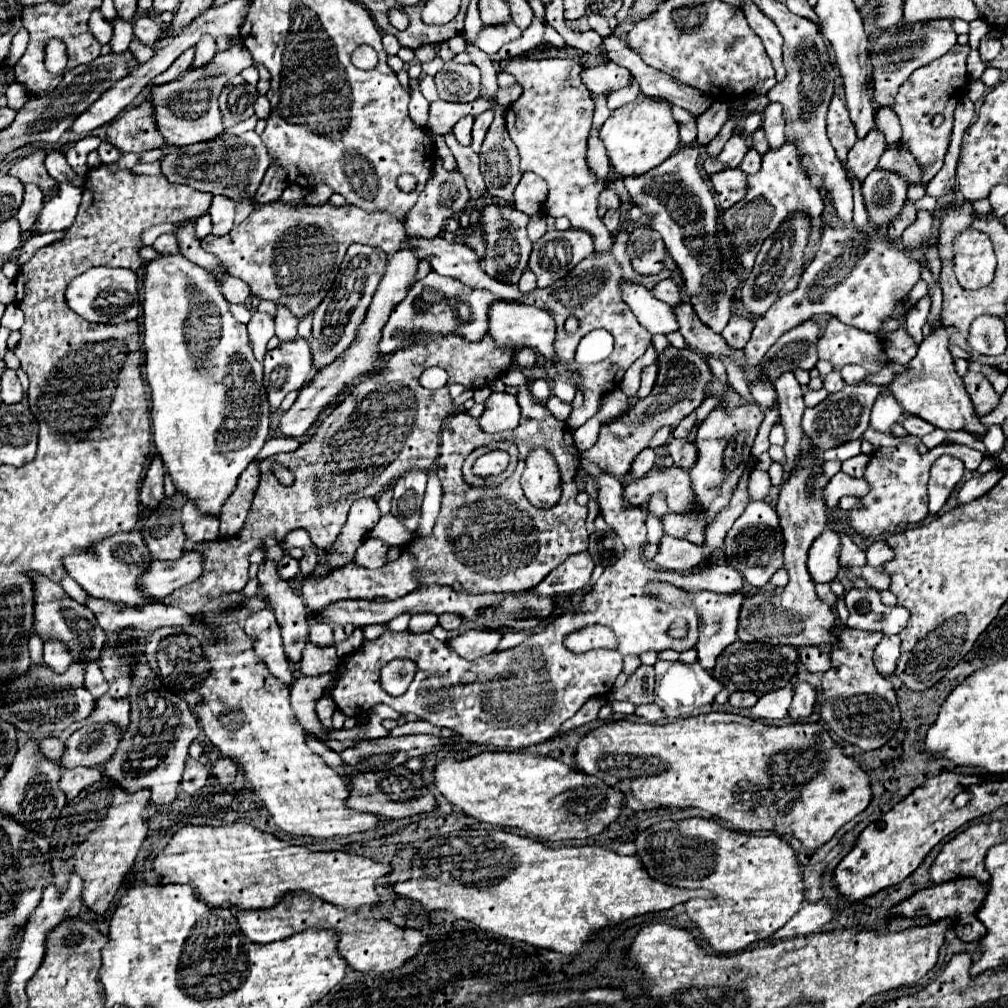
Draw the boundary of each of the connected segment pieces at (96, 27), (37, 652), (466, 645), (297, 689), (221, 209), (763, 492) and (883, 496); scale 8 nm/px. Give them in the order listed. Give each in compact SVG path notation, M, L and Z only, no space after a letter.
M94 9L94 11L90 13L88 29L90 29L90 33L92 33L92 35L102 43L102 45L108 43L108 41L112 39L112 25L102 17L100 9Z
M32 631L32 635L30 635L28 647L30 647L32 665L40 665L40 663L42 663L42 641L40 641L40 637L38 637L34 631Z
M466 631L462 635L456 635L448 641L448 645L464 659L474 661L482 655L488 655L496 649L496 645L502 639L502 631Z
M300 673L300 677L296 677L292 691L290 691L290 705L296 713L296 719L304 725L306 731L310 731L312 735L316 735L322 741L326 741L326 737L324 737L322 723L318 721L314 707L316 707L316 701L320 699L322 691L330 683L332 683L332 673L322 673L316 677Z
M214 195L214 201L210 205L210 217L212 217L212 233L226 235L232 229L232 219L236 215L238 203L234 199L228 199L224 195Z
M752 469L750 471L750 499L752 501L762 501L766 495L768 495L768 489L770 489L770 475L762 469Z
M902 441L898 447L880 447L872 453L870 463L866 467L864 479L872 485L872 491L860 499L860 505L848 511L848 517L852 521L852 529L856 529L860 535L882 535L882 533L894 533L898 527L906 523L920 523L928 515L928 473L930 467L942 455L952 455L961 459L969 471L976 471L984 455L976 449L954 443L942 443L934 449L930 449L926 455L920 455L916 451L916 441Z

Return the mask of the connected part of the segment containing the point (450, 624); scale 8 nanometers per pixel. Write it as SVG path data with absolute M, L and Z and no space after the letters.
M442 613L440 615L440 625L446 629L446 631L456 631L462 623L462 617L460 615L454 615L454 613Z

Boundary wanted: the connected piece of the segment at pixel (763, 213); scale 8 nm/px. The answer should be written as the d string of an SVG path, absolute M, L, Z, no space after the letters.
M784 143L780 149L774 151L770 149L762 157L760 171L756 175L746 175L746 179L748 179L748 187L744 199L732 205L730 209L722 211L722 223L726 235L732 239L732 245L738 253L740 267L744 267L744 271L750 271L764 239L768 239L780 227L780 223L788 219L788 215L802 213L808 215L808 219L820 217L824 209L824 201L820 199L818 189L814 189L808 183L804 167L798 161L798 151L792 143Z

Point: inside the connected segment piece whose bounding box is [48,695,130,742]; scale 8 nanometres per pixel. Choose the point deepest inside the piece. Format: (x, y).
(107, 709)

